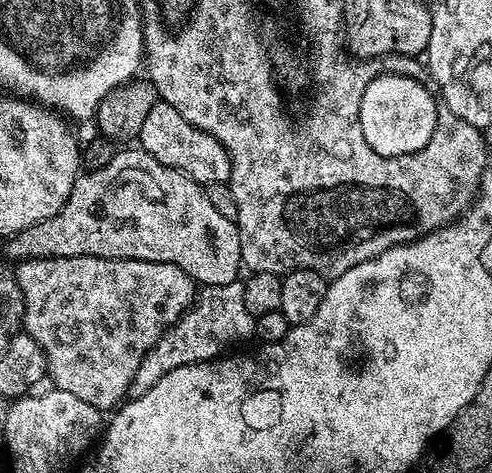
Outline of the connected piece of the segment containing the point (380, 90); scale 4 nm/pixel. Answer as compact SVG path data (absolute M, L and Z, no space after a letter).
M391 71L377 74L360 93L359 127L372 151L384 158L413 154L430 141L437 125L437 98L412 77Z

